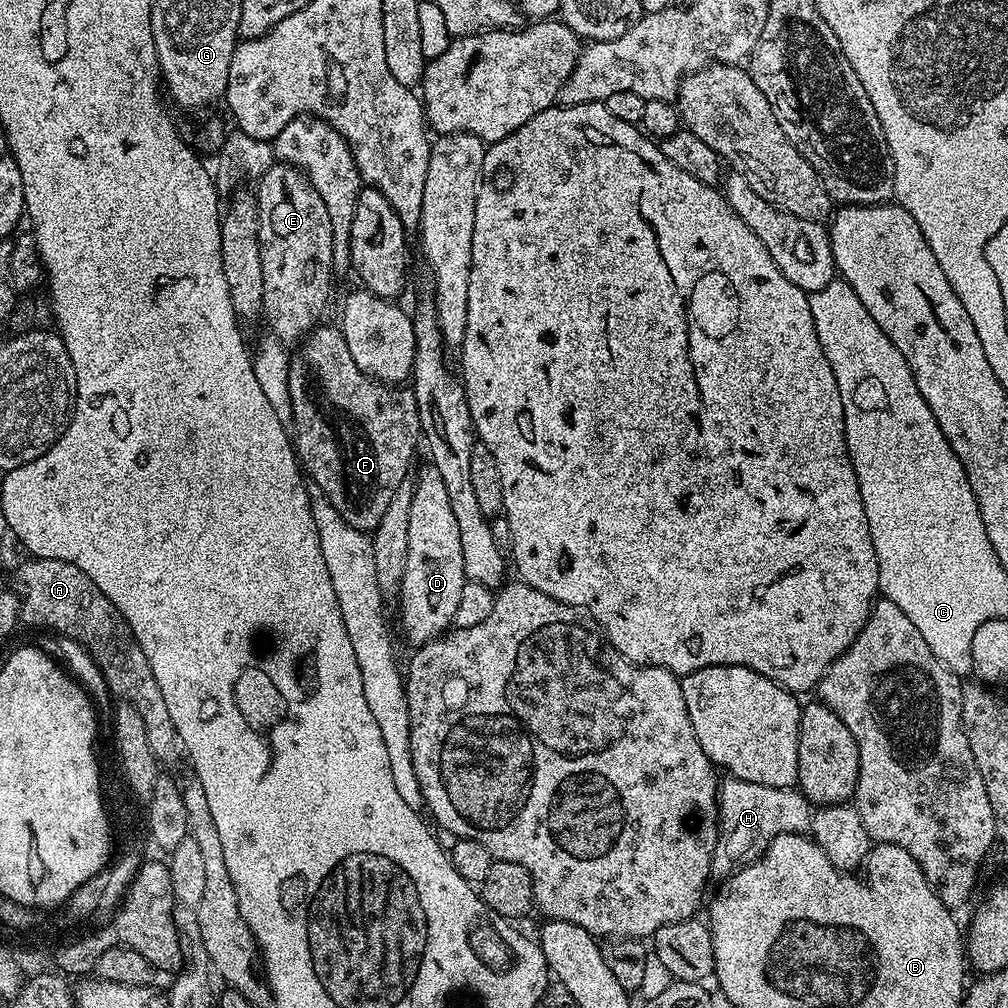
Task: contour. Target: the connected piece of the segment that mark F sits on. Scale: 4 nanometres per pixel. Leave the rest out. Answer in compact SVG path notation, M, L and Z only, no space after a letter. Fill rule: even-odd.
M323 324L313 328L290 356L289 390L293 408L290 439L307 479L324 493L350 527L371 534L378 522L382 522L382 513L390 498L394 498L394 490L409 479L408 467L416 443L419 445L422 440L418 402L411 387L383 384L362 374L339 327Z

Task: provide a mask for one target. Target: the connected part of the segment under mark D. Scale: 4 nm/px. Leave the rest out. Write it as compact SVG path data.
M425 466L414 483L414 502L410 506L410 546L398 597L404 636L412 646L419 646L429 644L453 627L452 619L464 596L466 577L462 566L462 538L458 538L458 522L441 475L436 468Z

